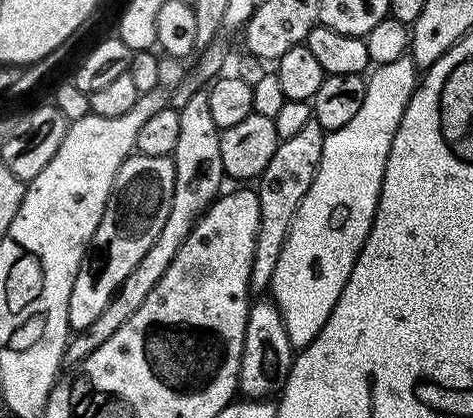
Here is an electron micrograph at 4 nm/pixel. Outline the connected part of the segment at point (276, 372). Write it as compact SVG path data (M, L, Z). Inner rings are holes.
M255 296L250 303L248 323L244 327L244 351L240 355L238 393L246 399L269 398L274 385L275 389L285 385L295 356L294 344L288 339L288 327L284 327L284 319L273 296Z

